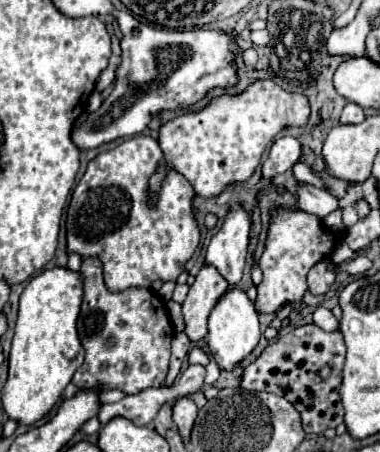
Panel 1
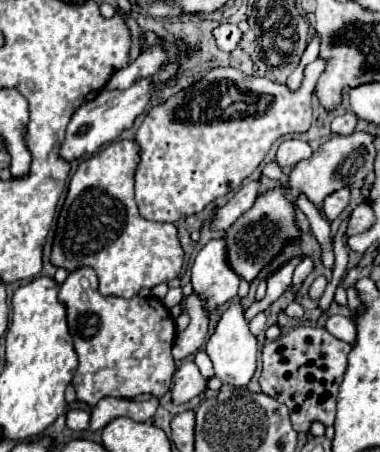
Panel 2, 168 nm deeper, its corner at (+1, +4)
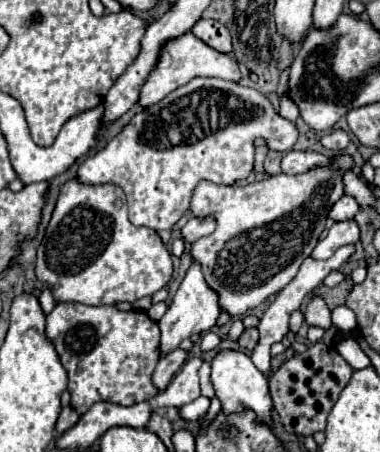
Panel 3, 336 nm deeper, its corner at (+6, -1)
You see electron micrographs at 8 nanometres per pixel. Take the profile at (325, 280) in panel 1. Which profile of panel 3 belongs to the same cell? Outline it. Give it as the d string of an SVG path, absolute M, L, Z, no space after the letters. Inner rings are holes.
M311 295L307 309L305 309L305 321L309 325L317 325L317 327L323 327L323 329L327 329L331 325L331 311L329 311L327 303L323 301L323 297Z

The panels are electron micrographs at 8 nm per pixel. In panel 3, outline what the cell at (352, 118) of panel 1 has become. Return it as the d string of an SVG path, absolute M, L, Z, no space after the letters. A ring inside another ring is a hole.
M337 129L337 131L323 135L321 143L323 143L323 147L327 147L331 151L343 151L349 145L349 135L343 129Z

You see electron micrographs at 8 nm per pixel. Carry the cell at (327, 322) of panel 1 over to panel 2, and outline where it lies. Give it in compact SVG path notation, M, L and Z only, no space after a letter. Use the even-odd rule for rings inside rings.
M330 316L326 320L326 330L336 336L338 340L344 340L348 344L354 346L356 342L356 326L350 318L344 318L344 316Z

